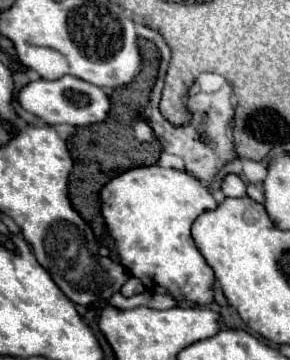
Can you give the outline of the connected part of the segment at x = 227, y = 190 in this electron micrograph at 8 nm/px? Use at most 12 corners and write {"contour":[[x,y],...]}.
{"contour":[[236,174],[222,178],[222,192],[226,196],[244,196],[246,184]]}

